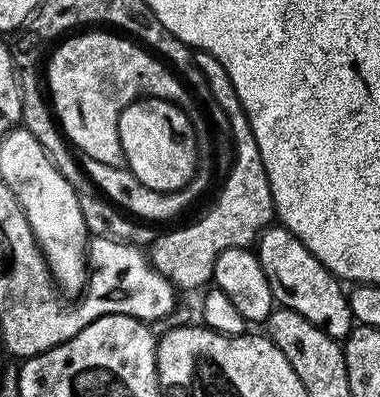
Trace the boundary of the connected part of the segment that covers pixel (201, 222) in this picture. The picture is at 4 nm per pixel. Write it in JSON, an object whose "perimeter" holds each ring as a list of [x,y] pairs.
{"perimeter":[[[195,51],[194,61],[202,75],[204,88],[210,91],[212,99],[218,100],[219,110],[230,123],[230,132],[234,135],[234,165],[218,192],[218,201],[207,210],[206,216],[200,217],[195,224],[174,228],[171,232],[156,237],[148,247],[150,263],[154,269],[164,274],[164,278],[168,278],[178,290],[198,288],[201,284],[209,285],[214,275],[216,258],[220,258],[220,254],[229,248],[250,248],[262,229],[271,227],[276,216],[268,174],[260,158],[260,146],[256,146],[252,126],[236,98],[232,78],[228,78],[224,66],[220,66],[212,54]]]}

